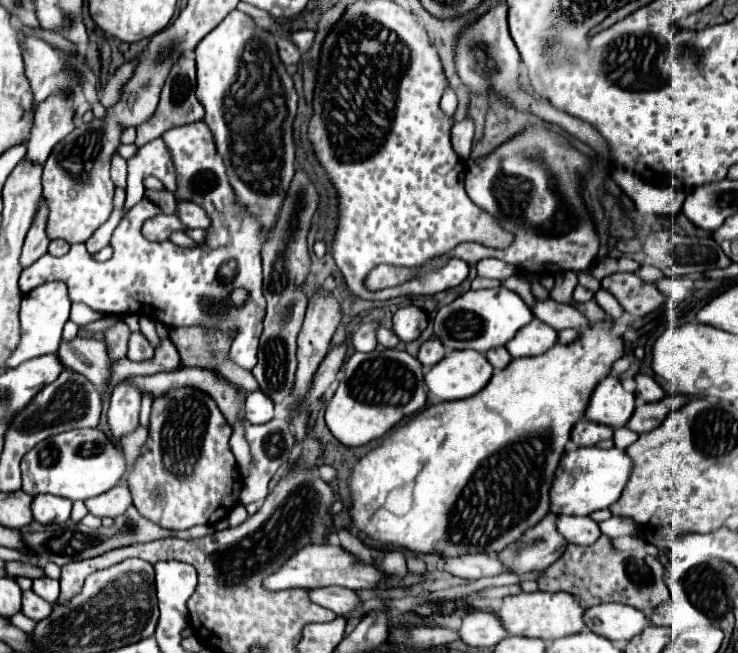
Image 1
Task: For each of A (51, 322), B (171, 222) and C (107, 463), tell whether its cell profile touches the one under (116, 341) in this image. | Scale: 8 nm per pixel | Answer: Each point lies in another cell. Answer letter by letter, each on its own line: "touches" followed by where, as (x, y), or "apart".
A: apart
B: apart
C: apart

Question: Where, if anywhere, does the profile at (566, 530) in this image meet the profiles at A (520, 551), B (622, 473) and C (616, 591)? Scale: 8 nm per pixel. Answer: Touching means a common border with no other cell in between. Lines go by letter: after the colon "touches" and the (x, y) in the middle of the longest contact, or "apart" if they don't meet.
A: touches (558, 530)
B: touches (572, 515)
C: touches (585, 545)

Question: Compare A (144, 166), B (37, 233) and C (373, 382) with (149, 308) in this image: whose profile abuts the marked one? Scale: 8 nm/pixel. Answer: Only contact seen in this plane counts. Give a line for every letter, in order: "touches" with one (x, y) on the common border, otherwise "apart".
A: touches (173, 165)
B: touches (35, 260)
C: apart

